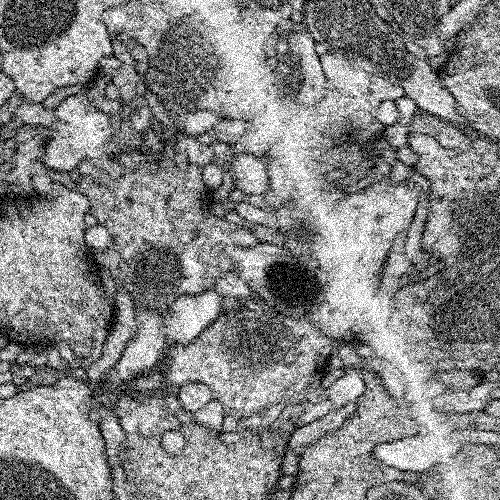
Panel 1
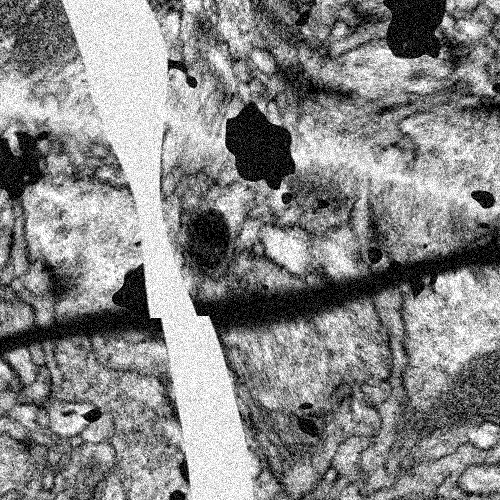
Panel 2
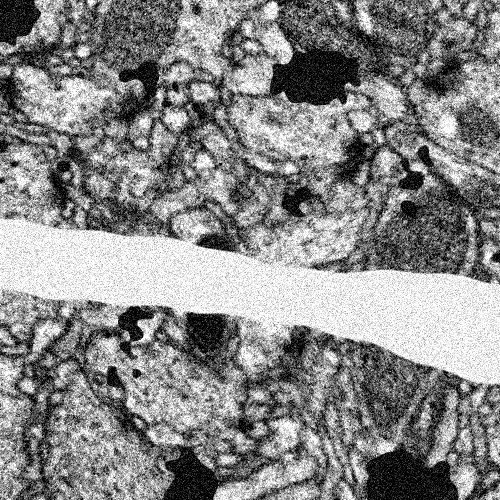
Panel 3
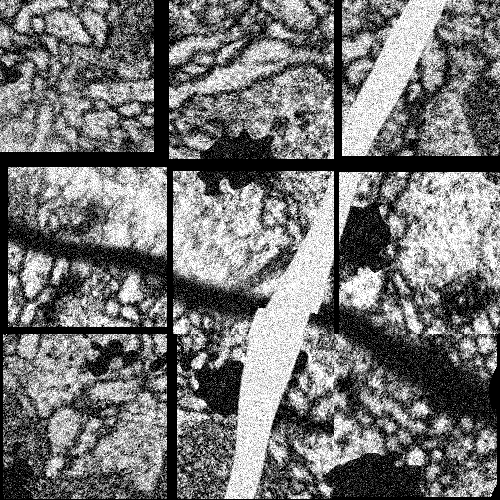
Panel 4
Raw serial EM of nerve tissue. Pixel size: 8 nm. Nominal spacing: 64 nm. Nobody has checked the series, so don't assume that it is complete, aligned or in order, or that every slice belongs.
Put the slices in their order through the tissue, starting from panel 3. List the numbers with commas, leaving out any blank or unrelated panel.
3, 4, 2, 1

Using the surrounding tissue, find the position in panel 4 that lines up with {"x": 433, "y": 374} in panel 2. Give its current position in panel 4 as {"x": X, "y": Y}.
{"x": 443, "y": 128}

